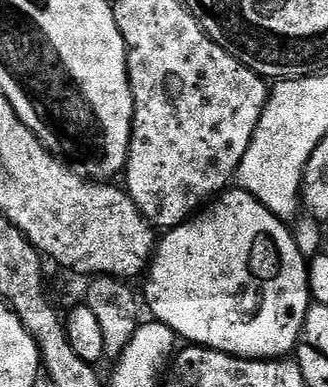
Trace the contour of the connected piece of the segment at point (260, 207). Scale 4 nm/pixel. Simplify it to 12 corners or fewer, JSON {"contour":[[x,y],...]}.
{"contour":[[227,189],[165,231],[145,309],[237,358],[293,355],[308,258]]}

